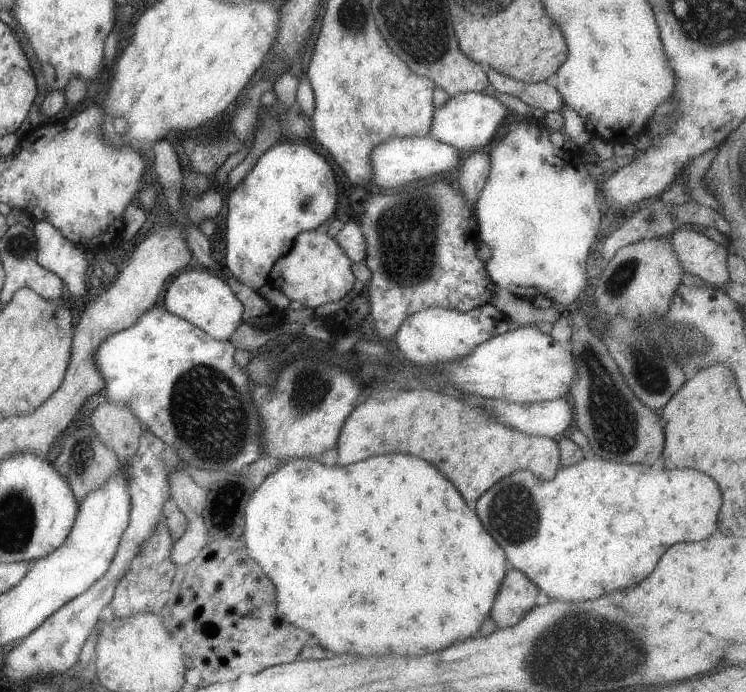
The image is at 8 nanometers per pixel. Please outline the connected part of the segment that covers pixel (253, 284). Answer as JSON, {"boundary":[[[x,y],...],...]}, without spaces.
{"boundary":[[[283,139],[267,148],[247,175],[228,193],[225,218],[225,266],[223,271],[239,283],[257,291],[269,283],[270,269],[277,259],[287,255],[295,236],[302,231],[315,231],[334,215],[336,184],[333,172],[314,144],[303,139]]]}

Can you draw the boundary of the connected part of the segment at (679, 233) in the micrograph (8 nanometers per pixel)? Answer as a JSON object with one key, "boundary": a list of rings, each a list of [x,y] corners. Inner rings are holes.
{"boundary":[[[677,229],[668,238],[676,257],[681,263],[683,272],[698,276],[705,284],[713,287],[721,287],[730,280],[728,275],[727,255],[728,250],[716,243],[713,239],[707,238],[702,233],[689,230]]]}

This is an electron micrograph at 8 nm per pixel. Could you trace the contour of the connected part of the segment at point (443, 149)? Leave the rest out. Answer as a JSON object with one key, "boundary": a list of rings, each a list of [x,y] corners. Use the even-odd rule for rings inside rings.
{"boundary":[[[429,134],[426,135],[404,135],[403,137],[392,137],[377,144],[371,153],[372,177],[371,180],[379,188],[389,188],[391,192],[411,182],[452,172],[458,164],[459,152],[434,140]]]}

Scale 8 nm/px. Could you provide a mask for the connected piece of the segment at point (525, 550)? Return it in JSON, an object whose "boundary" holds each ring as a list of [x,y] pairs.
{"boundary":[[[591,456],[582,458],[579,462],[566,465],[555,472],[555,476],[548,480],[541,480],[535,474],[531,474],[529,470],[517,470],[511,472],[508,476],[501,478],[499,482],[495,482],[487,492],[483,492],[477,502],[475,502],[475,514],[479,514],[479,520],[483,524],[483,528],[487,530],[487,534],[501,546],[506,556],[507,564],[513,569],[517,569],[523,573],[536,588],[545,593],[551,600],[567,601],[567,600],[591,600],[611,590],[617,588],[625,588],[625,586],[635,586],[637,582],[641,582],[655,566],[655,562],[659,560],[659,556],[675,542],[695,542],[695,540],[703,540],[709,534],[713,533],[715,528],[715,520],[717,520],[717,510],[721,504],[721,494],[715,486],[715,482],[711,482],[711,478],[707,478],[705,474],[699,474],[697,470],[663,470],[659,468],[645,468],[643,465],[633,465],[631,463],[614,463],[606,461],[599,457]]]}

